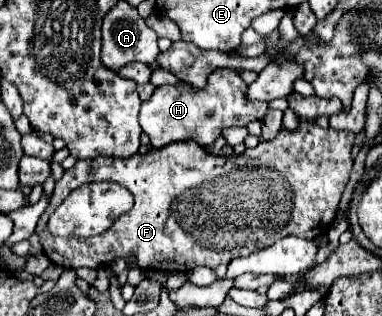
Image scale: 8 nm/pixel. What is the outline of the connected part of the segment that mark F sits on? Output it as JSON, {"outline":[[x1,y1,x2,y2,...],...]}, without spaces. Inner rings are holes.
{"outline":[[301,121,295,131,281,129,275,139,259,141,257,147,245,149,241,155,231,157,211,155,205,147,193,141,177,141,161,149,151,149,145,155,135,153,129,159,97,157,91,161,77,161,57,181,49,207,41,215,35,233,39,235,45,255,63,269,107,267,117,257,125,259,127,265,133,265,141,271,189,273,197,265,215,269,217,265,227,265,235,257,257,253,287,235,297,235,309,241,323,235,335,219,343,189,351,175,353,141,355,133,351,131,335,131,331,127,321,129,315,121],[93,181,113,181,127,187,135,197,133,209,119,217,105,233,97,237,81,239,51,235,47,231,49,215,73,189]]}

